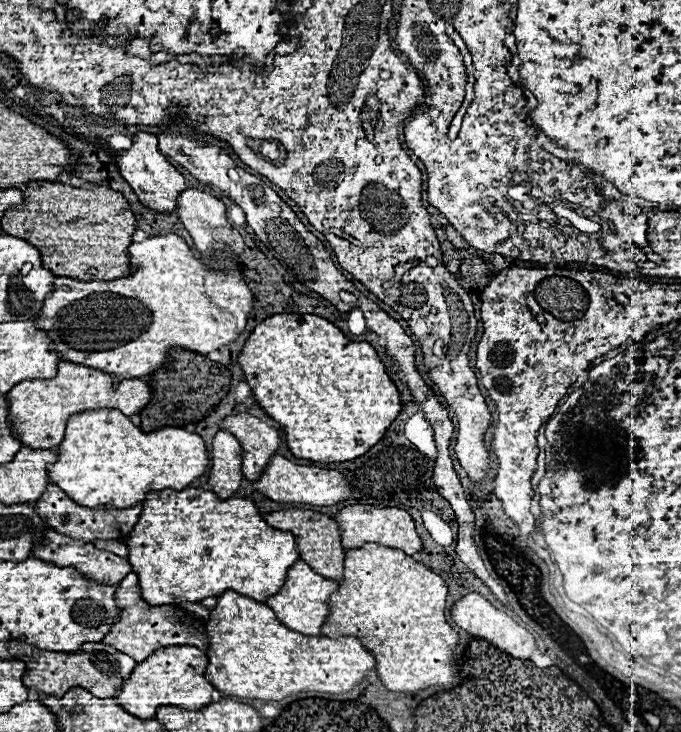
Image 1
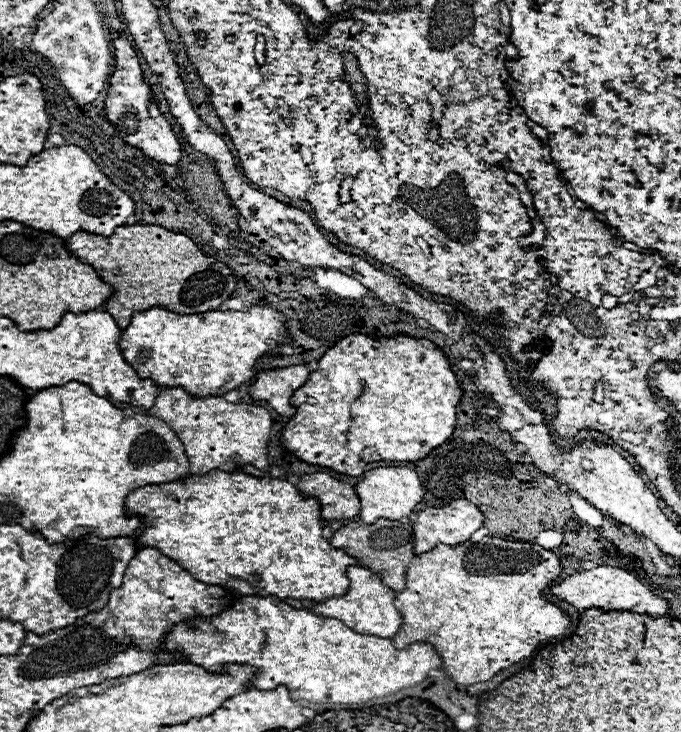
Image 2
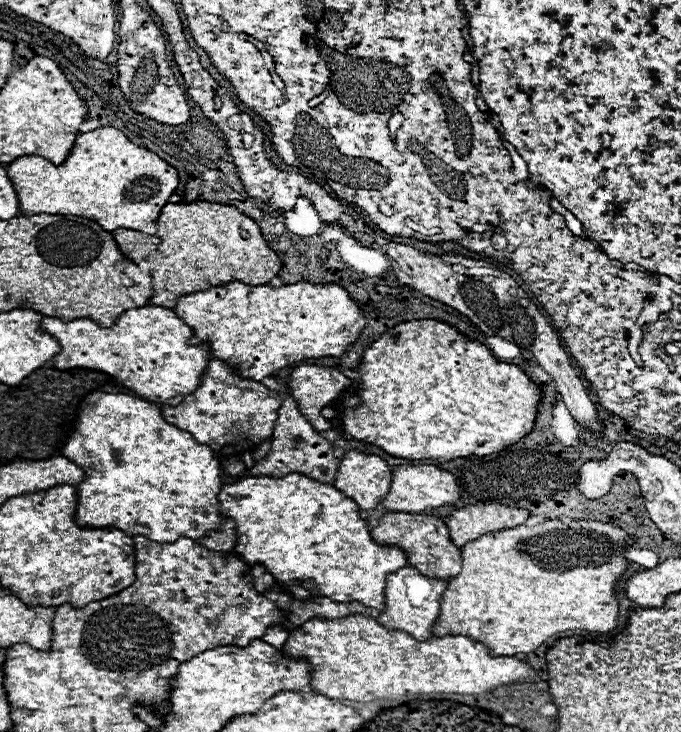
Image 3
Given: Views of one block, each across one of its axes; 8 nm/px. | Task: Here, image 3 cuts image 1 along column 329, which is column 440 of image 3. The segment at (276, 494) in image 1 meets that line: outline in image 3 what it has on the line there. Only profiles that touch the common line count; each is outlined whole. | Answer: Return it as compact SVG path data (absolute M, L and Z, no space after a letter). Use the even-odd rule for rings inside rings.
M394 466L392 470L392 484L388 494L384 496L382 504L390 512L424 512L428 508L444 506L444 504L456 504L462 498L460 482L456 476L452 476L446 470L440 470L436 466Z

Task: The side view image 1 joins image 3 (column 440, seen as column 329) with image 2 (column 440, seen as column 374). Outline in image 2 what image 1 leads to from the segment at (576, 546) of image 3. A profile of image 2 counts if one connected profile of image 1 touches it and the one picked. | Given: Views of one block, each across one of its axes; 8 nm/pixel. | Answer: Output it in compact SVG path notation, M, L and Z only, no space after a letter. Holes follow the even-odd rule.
M486 536L478 544L464 542L460 546L436 546L430 552L416 556L406 570L406 588L394 598L394 606L402 616L402 626L390 640L396 648L414 642L432 644L442 658L442 670L456 684L470 686L488 682L500 670L532 656L542 640L562 636L570 628L570 618L546 598L546 590L558 574L560 560L556 554L528 542L522 544Z

